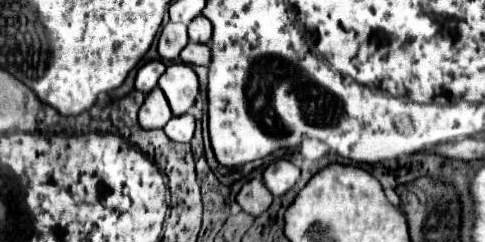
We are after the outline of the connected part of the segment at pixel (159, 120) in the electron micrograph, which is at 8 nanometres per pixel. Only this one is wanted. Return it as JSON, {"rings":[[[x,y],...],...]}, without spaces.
{"rings":[[[155,88],[147,94],[141,110],[139,110],[139,124],[147,130],[151,128],[163,128],[171,120],[171,108],[167,104],[167,98],[161,88]]]}

